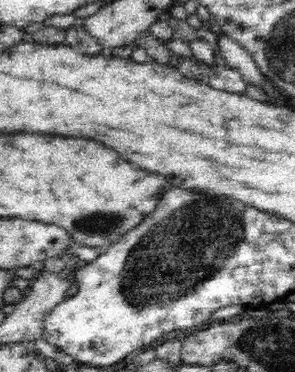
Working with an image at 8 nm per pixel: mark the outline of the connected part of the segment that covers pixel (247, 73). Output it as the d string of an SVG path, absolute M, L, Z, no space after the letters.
M220 33L217 46L230 68L237 69L247 83L261 88L265 76L247 49L232 38Z

